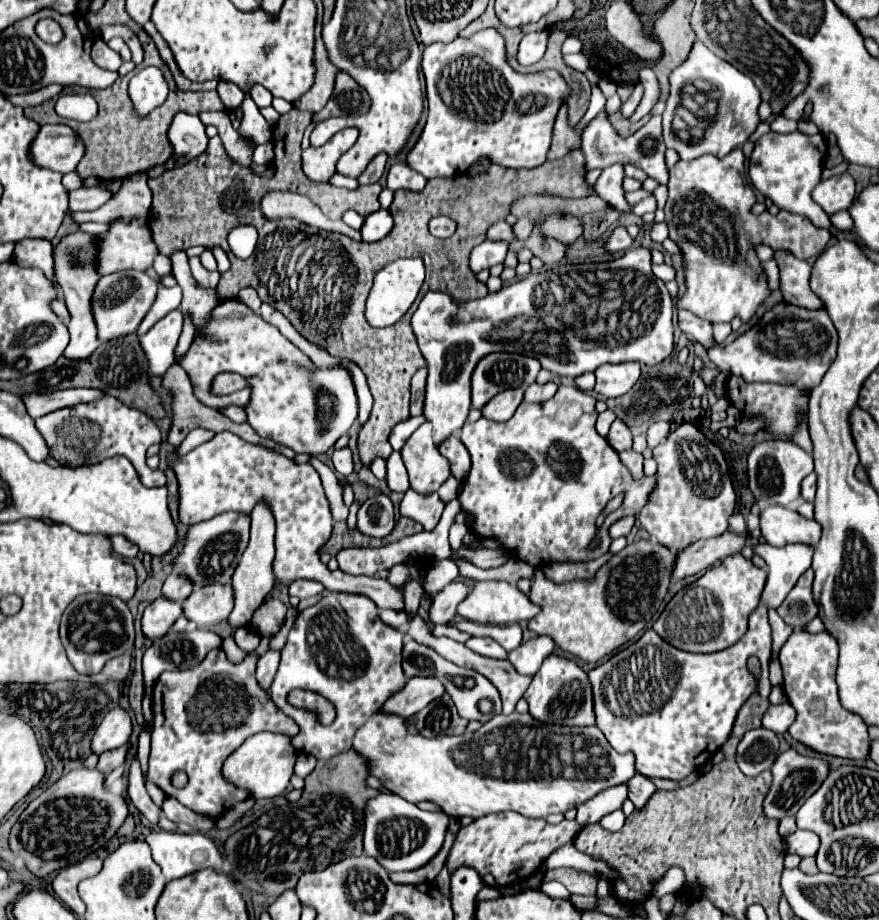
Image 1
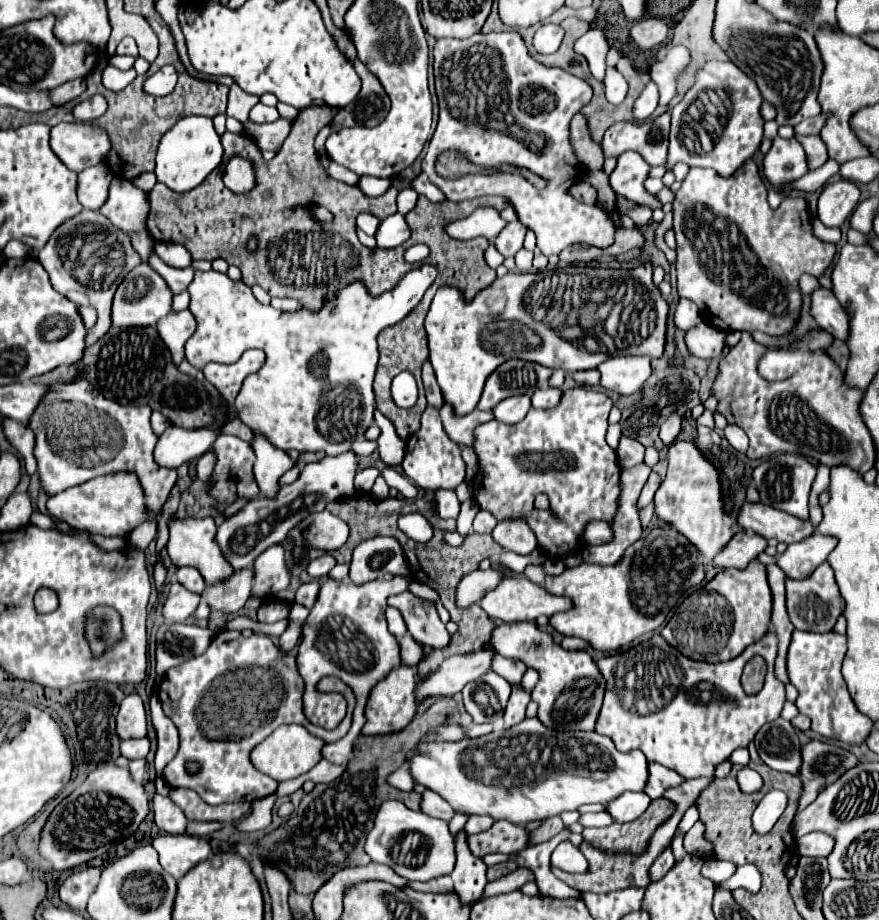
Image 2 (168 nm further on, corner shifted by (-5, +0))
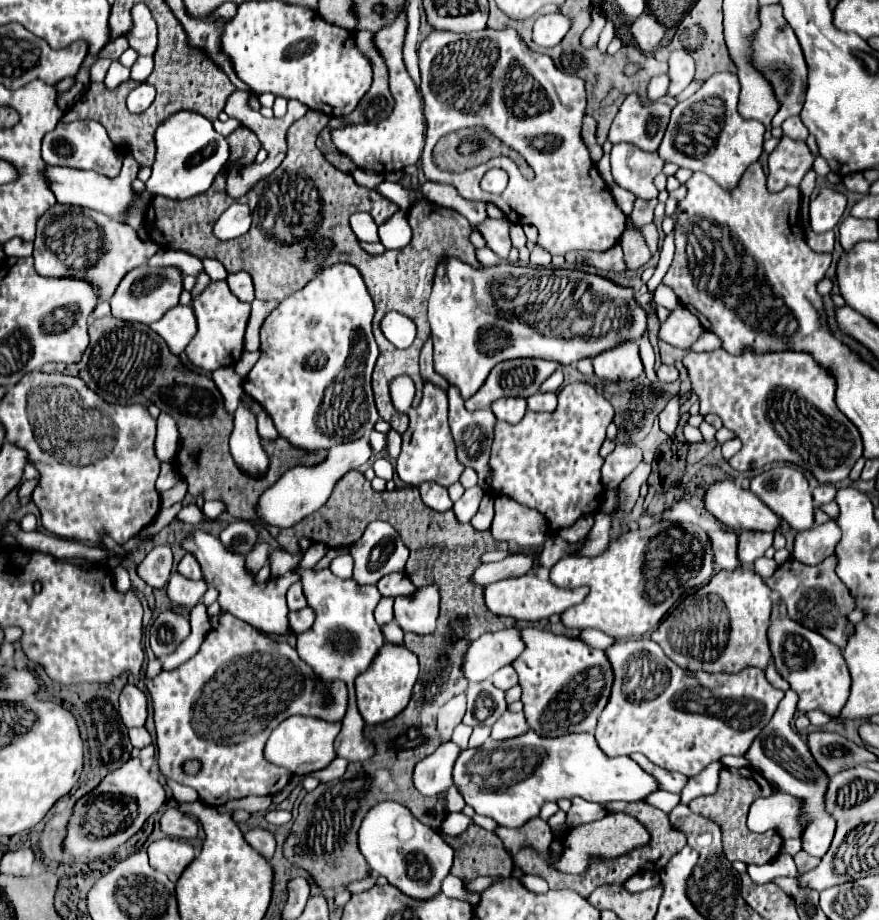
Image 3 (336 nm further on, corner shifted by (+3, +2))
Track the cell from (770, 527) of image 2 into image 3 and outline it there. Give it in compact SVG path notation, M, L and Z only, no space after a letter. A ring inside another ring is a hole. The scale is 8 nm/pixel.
M719 481L707 489L705 507L725 527L735 531L771 531L775 533L781 525L781 517L775 515L759 497L751 491L737 487L733 481Z

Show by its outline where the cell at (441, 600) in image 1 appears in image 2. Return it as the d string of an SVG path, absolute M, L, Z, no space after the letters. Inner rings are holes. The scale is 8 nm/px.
M473 571L469 575L465 575L457 587L457 605L459 607L469 607L471 603L483 599L483 595L491 589L495 589L499 585L499 581L503 579L501 571Z

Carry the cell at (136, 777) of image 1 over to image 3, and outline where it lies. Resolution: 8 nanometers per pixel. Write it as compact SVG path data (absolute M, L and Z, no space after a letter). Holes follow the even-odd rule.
M167 809L159 819L161 831L177 837L177 839L193 839L197 837L197 823L193 817L179 813L177 809Z

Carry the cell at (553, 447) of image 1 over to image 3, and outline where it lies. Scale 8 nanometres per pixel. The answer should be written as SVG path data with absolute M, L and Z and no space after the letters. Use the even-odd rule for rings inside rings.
M569 383L559 391L559 405L553 413L535 413L527 411L525 417L517 425L509 425L503 421L495 423L493 431L493 445L489 457L491 469L491 495L499 497L505 495L521 505L539 509L539 513L547 519L549 531L555 535L559 529L571 527L581 515L595 513L599 509L603 497L603 483L601 483L601 465L603 457L599 455L601 443L605 439L605 429L613 419L611 403L601 397L595 387L589 383Z

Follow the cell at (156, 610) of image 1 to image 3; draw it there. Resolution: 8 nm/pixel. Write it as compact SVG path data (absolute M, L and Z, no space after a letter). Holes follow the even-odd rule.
M179 573L171 575L171 579L167 583L167 595L169 595L171 603L185 605L189 609L193 609L199 603L199 599L203 597L205 591L207 591L207 583L203 579L191 581Z

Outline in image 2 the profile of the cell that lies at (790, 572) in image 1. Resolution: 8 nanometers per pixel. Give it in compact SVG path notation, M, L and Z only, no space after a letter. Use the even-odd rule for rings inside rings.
M815 531L811 539L791 543L783 555L779 555L777 565L785 571L789 579L803 579L815 571L821 563L827 561L827 555L835 549L837 539L831 535L819 535Z

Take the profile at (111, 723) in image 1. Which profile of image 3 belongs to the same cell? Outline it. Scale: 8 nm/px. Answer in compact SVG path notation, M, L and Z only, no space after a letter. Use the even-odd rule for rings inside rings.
M125 685L119 697L119 715L127 729L143 727L147 719L147 697L135 687Z

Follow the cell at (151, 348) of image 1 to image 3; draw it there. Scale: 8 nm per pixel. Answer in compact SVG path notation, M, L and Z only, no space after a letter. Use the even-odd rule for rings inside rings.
M175 305L159 321L151 323L151 329L165 339L173 355L179 355L197 333L193 309L187 305Z

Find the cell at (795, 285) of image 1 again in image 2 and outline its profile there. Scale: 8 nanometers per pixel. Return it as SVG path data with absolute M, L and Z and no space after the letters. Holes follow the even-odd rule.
M817 289L811 295L811 315L835 339L847 341L849 315L847 315L847 311L843 311L841 303L835 299L835 295L831 291Z

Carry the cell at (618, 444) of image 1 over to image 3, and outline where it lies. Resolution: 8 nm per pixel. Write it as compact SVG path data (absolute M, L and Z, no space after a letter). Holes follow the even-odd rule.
M617 445L613 453L605 457L601 469L605 489L617 487L639 463L641 463L641 449L637 445Z

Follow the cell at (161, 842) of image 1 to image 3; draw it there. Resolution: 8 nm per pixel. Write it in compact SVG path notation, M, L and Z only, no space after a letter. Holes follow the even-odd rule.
M163 837L147 847L149 865L155 871L165 873L171 881L177 881L183 869L193 861L193 845L183 839Z

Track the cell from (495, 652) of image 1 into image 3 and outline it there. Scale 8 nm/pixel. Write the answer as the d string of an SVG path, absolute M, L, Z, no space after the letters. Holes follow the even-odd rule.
M505 665L503 669L499 669L491 679L493 679L493 683L495 683L499 689L503 689L503 691L511 689L511 687L517 685L517 681L519 681L519 677L517 677L517 673L515 673L515 669L513 669L511 665Z

